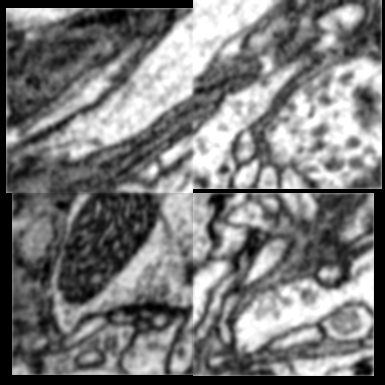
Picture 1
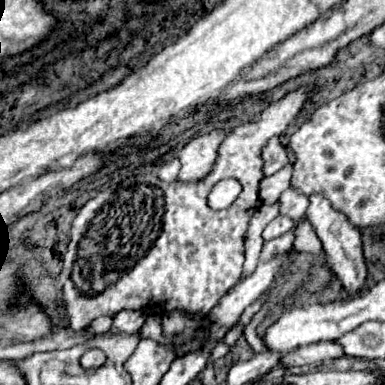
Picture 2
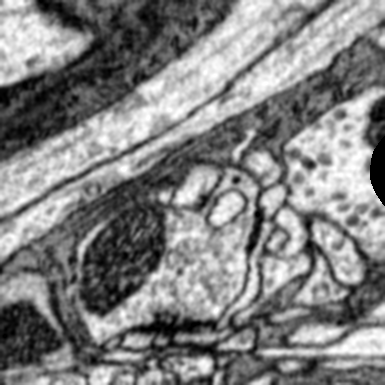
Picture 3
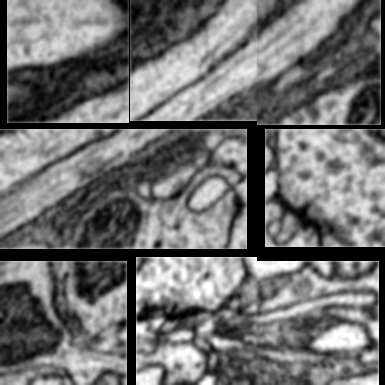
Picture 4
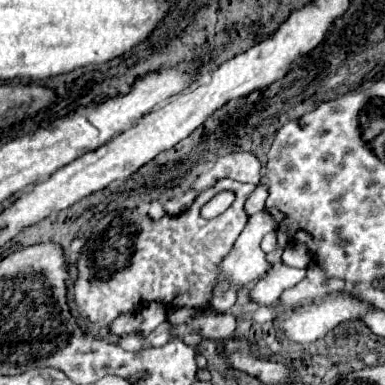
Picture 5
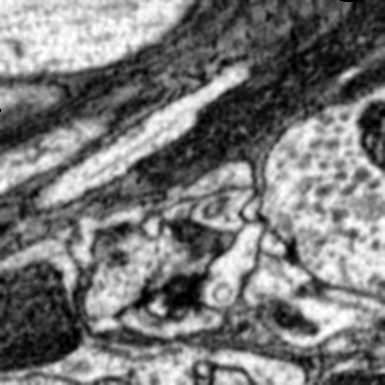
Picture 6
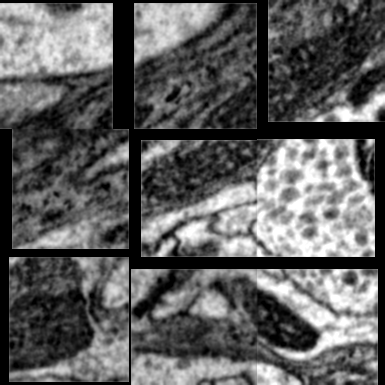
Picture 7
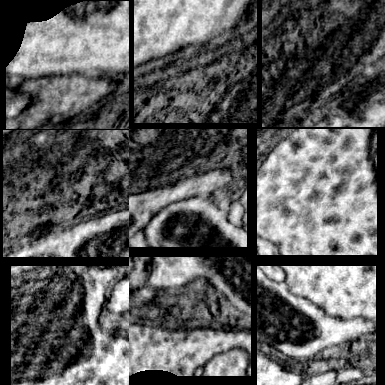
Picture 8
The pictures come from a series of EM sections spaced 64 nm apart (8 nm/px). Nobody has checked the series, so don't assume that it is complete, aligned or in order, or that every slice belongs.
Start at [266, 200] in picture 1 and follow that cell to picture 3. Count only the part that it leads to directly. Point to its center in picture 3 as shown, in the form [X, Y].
[322, 288]

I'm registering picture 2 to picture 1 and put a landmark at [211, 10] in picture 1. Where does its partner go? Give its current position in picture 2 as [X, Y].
[252, 15]

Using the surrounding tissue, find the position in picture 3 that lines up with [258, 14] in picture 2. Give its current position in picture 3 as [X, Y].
[247, 25]

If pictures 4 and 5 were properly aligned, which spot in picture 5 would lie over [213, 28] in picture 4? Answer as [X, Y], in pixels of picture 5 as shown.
[212, 36]

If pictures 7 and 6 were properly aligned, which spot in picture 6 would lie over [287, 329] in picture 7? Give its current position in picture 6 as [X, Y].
[295, 317]

